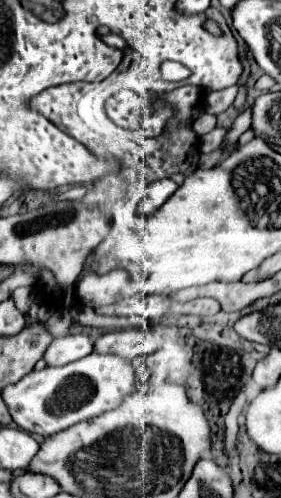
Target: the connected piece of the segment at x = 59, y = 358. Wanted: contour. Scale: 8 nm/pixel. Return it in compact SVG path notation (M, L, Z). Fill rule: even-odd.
M66 335L54 339L48 349L44 351L44 361L46 365L66 365L72 363L80 357L86 357L94 351L94 341L88 335Z

